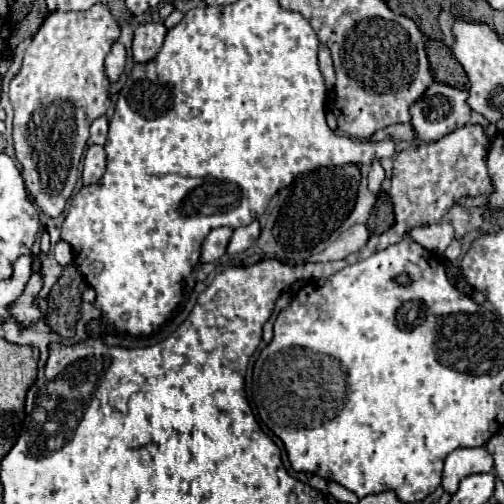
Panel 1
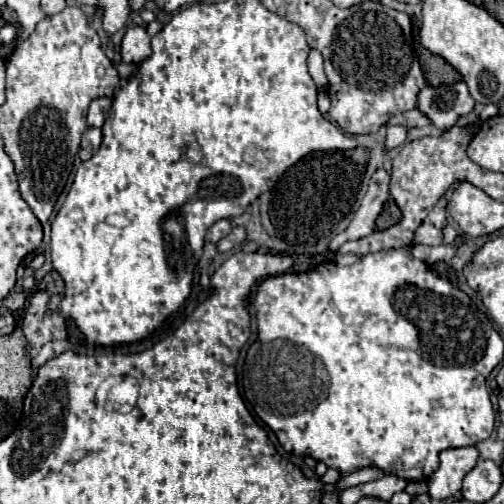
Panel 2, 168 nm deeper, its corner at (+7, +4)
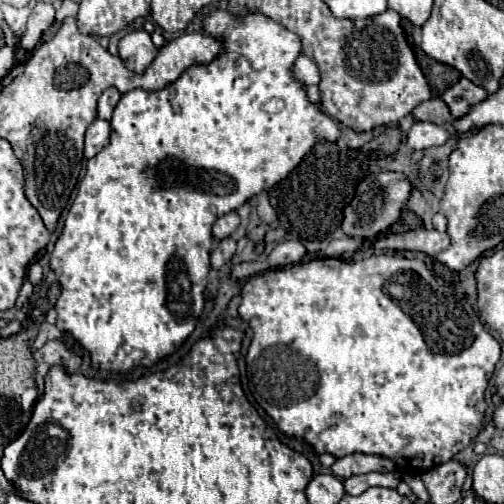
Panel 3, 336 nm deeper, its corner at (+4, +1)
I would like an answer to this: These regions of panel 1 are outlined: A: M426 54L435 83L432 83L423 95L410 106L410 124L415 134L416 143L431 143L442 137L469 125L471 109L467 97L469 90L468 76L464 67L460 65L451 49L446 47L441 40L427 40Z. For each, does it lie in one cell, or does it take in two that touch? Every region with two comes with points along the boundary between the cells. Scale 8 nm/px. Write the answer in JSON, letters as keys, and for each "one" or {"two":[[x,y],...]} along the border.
{"A":{"two":[[435,82],[444,82],[456,88],[466,90]]}}

